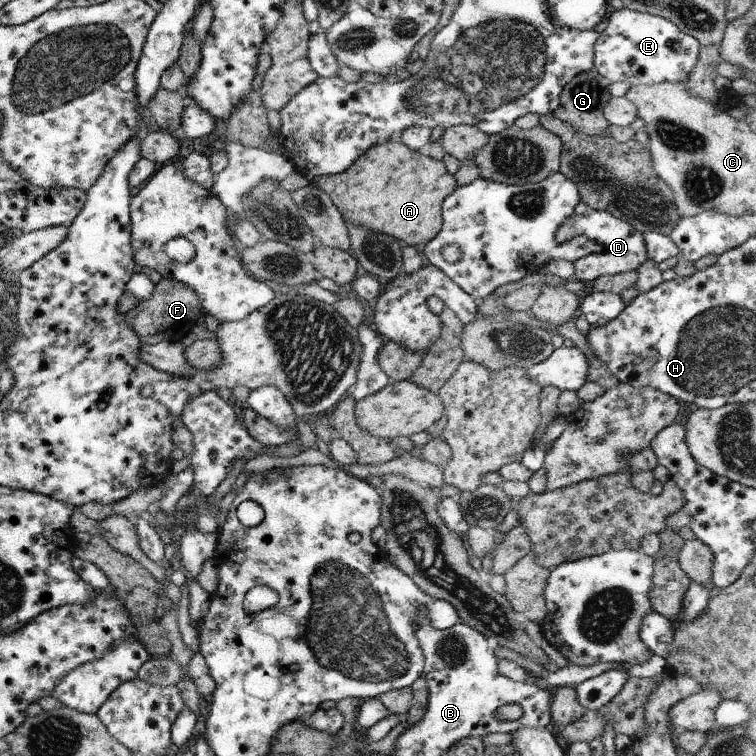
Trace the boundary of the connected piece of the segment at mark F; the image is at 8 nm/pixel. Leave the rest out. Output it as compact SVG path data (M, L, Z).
M160 278L157 284L154 284L151 298L136 302L136 307L125 313L125 320L141 343L152 345L160 341L179 342L192 326L199 323L202 316L200 300L194 290L177 280Z

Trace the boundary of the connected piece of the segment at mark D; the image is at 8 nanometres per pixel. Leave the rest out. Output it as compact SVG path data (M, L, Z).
M588 210L581 215L569 216L555 232L555 243L569 242L571 238L585 235L587 242L595 245L595 250L589 252L587 256L572 262L574 268L574 280L580 280L586 285L590 285L597 276L605 274L613 276L619 272L631 272L637 266L643 264L647 259L645 244L641 233L633 230L624 220L617 220L616 216L611 216L609 212L599 212L598 210Z

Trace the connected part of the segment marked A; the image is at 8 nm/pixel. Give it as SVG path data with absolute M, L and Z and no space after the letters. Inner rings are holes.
M396 138L387 139L365 150L347 170L335 176L316 177L312 185L329 196L329 200L339 211L345 224L373 230L377 234L386 234L397 239L403 246L420 249L441 230L441 204L450 192L456 188L455 178L447 173L442 161L433 160L413 152Z

